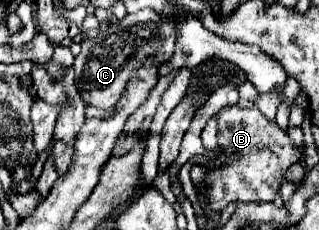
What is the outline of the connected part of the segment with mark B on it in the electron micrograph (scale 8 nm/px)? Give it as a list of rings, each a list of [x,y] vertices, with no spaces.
[[[224,106],[216,116],[218,120],[218,148],[222,154],[226,154],[226,160],[216,166],[212,172],[208,172],[202,180],[202,194],[208,200],[208,206],[214,212],[222,212],[226,204],[242,200],[242,202],[272,202],[280,194],[280,180],[288,166],[300,160],[302,150],[288,138],[288,134],[272,120],[266,120],[266,116],[254,106],[254,108],[240,108],[240,106]]]

